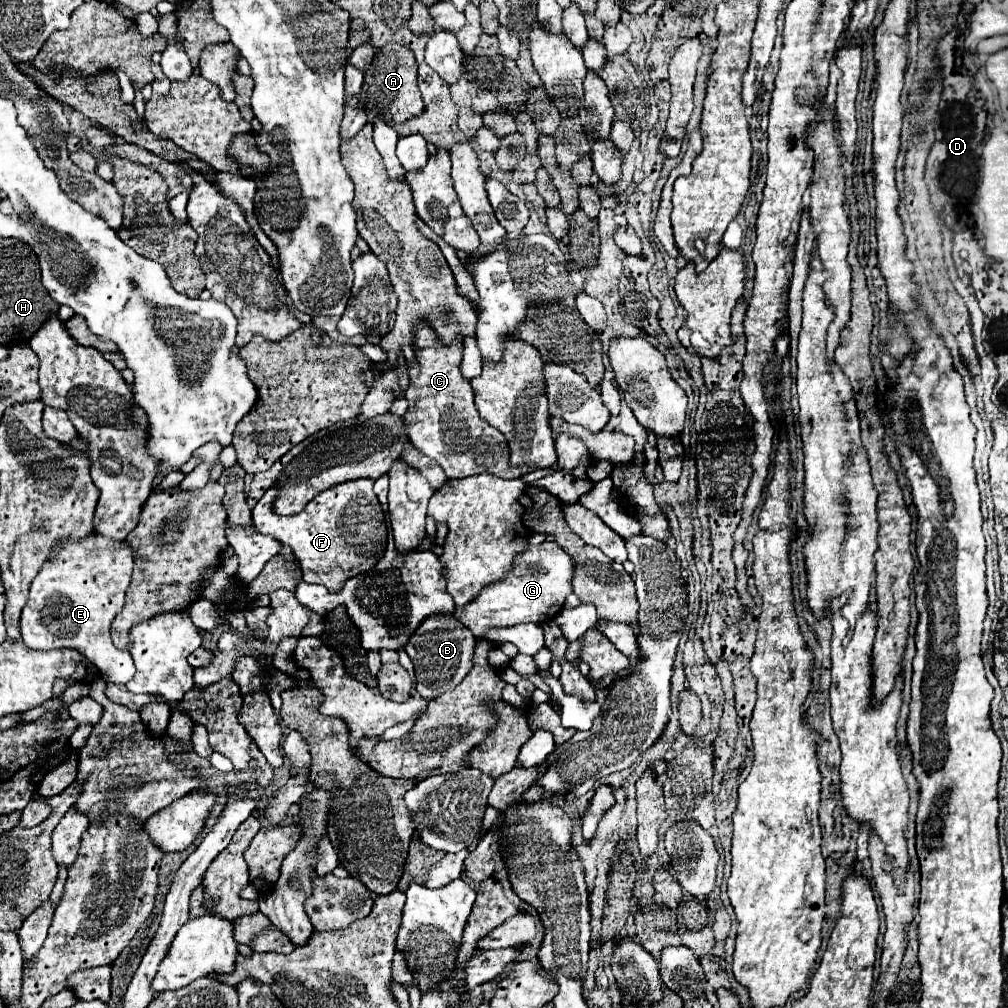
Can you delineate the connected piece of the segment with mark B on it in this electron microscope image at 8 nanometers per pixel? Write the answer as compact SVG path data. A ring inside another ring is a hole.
M425 621L419 625L419 629L411 635L409 643L403 649L407 651L407 655L413 661L417 691L425 701L431 701L433 697L439 697L441 693L459 685L459 681L471 669L475 643L477 643L477 639L463 625L457 625L453 629L439 627L439 629L433 629L433 631L425 631Z

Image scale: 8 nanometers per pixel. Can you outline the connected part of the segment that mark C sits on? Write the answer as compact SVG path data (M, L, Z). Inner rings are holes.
M419 319L413 325L413 351L417 365L409 365L409 387L405 391L405 399L409 401L409 409L403 415L403 421L407 425L409 441L427 457L437 461L445 475L449 479L463 479L477 473L491 473L503 479L517 479L521 475L527 475L533 471L533 467L517 465L513 467L509 463L509 445L505 435L491 427L485 419L481 419L479 411L473 403L473 389L469 381L461 375L461 361L463 361L463 337L457 335L449 345L441 341L441 337L435 333L433 325L427 319Z

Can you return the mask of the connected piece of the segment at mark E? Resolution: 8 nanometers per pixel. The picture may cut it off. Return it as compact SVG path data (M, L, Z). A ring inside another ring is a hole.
M91 533L83 541L65 543L53 551L57 555L45 561L31 583L29 599L21 611L21 639L29 649L77 649L101 669L107 683L127 683L135 673L135 665L129 653L121 653L113 645L109 629L111 621L123 609L125 591L131 581L131 547L127 541Z

